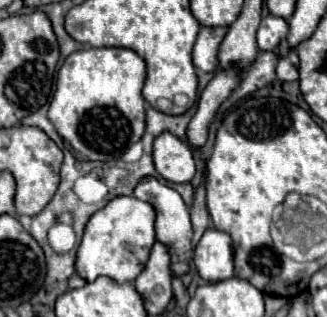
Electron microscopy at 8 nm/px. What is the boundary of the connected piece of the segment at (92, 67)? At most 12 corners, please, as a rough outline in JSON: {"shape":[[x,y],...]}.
{"shape":[[82,49],[58,71],[48,119],[88,161],[144,133],[146,63]]}

